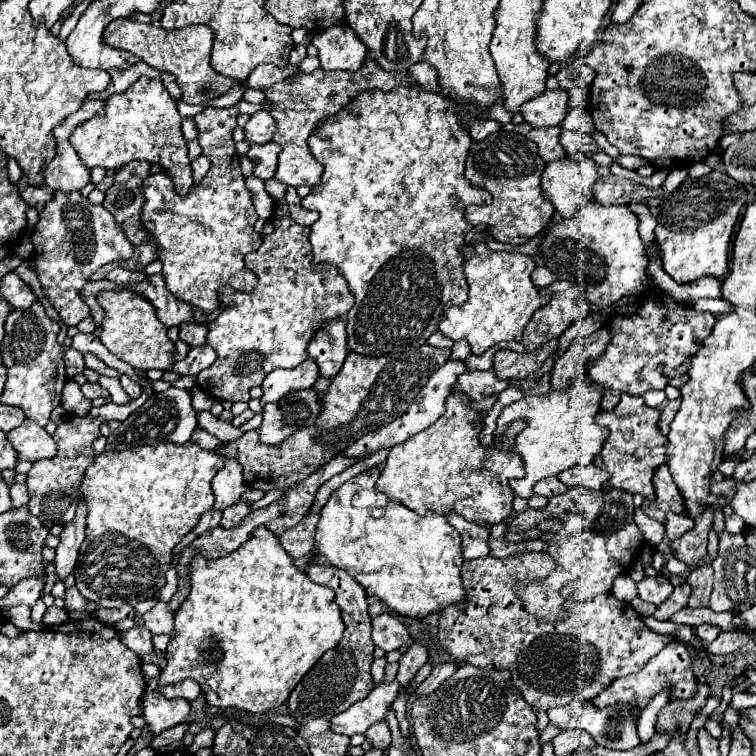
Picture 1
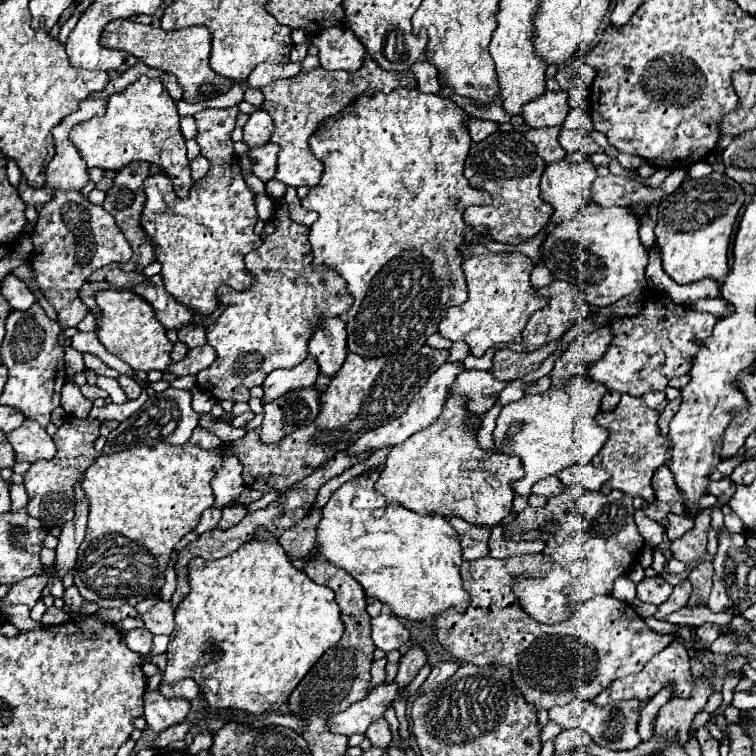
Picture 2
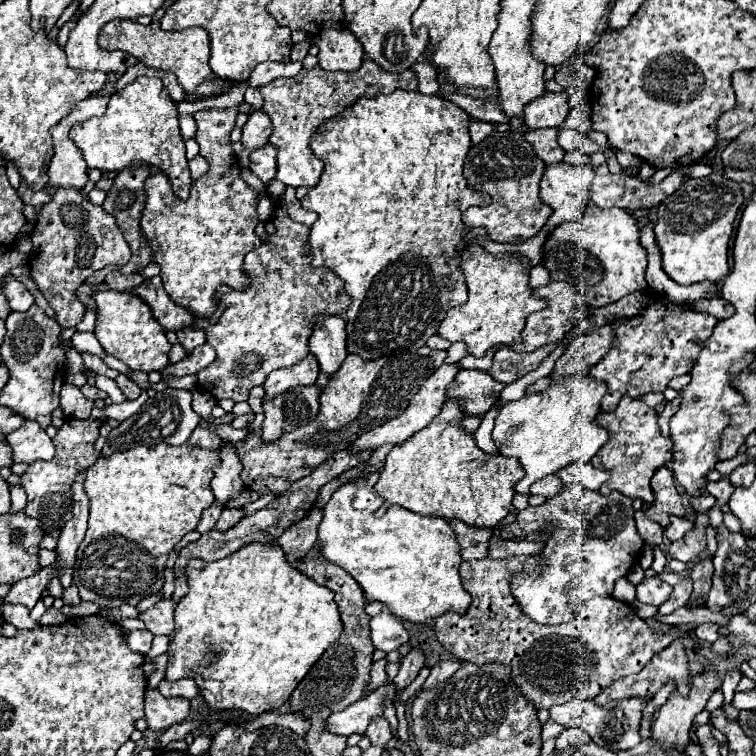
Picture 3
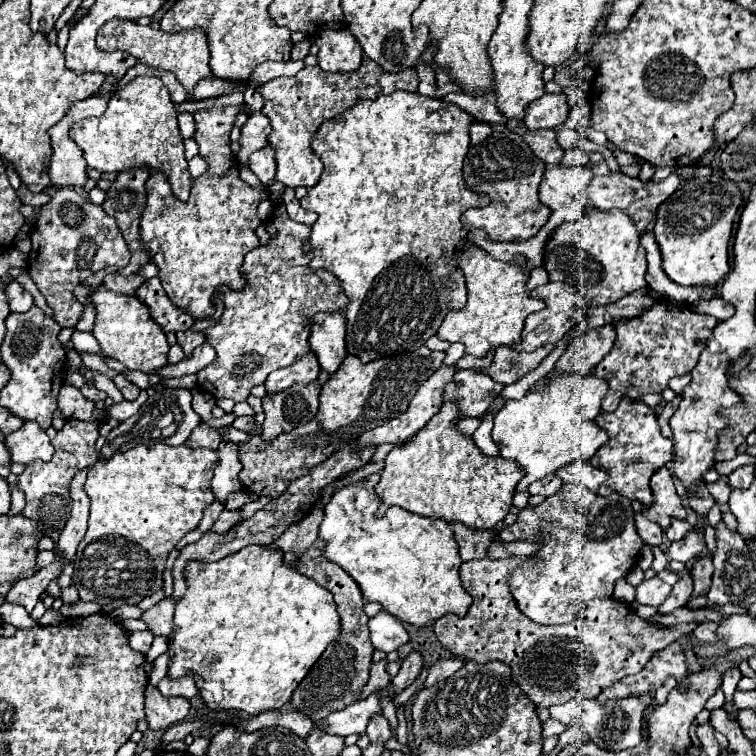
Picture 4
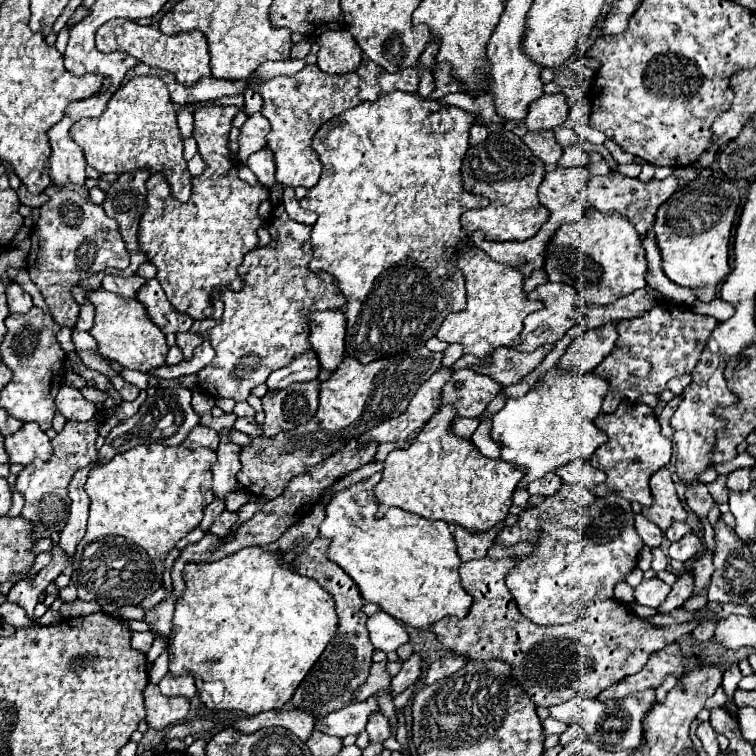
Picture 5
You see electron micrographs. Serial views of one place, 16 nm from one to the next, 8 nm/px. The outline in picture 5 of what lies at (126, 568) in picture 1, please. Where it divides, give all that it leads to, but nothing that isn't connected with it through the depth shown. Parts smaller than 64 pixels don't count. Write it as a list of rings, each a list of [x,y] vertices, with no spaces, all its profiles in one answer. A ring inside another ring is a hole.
[[[136,446],[124,454],[116,454],[108,464],[96,464],[86,480],[86,494],[90,496],[88,530],[76,548],[72,560],[72,584],[78,590],[80,600],[94,600],[100,606],[124,606],[140,604],[146,596],[154,594],[162,586],[164,560],[168,552],[194,530],[204,508],[214,500],[212,494],[212,462],[216,452],[208,448],[184,448],[184,446]]]

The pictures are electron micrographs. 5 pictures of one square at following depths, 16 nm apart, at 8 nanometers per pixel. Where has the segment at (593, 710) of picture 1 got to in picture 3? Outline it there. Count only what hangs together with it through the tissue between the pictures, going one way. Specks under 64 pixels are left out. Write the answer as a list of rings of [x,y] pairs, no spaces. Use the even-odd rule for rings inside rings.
[[[574,698],[564,706],[550,708],[548,712],[550,718],[562,724],[564,728],[570,728],[570,724],[580,724],[580,728],[584,728],[598,746],[608,746],[610,750],[630,750],[638,746],[642,740],[638,734],[638,726],[640,726],[640,712],[644,706],[646,704],[640,704],[640,700],[620,700],[620,704],[598,706],[592,700]]]

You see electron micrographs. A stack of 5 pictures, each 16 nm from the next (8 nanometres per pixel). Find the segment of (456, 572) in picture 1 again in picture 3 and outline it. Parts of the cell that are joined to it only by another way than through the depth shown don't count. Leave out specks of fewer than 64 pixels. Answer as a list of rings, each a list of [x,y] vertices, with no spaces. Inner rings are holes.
[[[374,472],[358,480],[352,480],[352,484],[340,486],[332,494],[330,502],[322,508],[324,516],[318,526],[318,542],[320,542],[322,556],[328,562],[344,568],[362,586],[364,596],[368,600],[378,600],[386,604],[390,612],[398,618],[424,624],[428,622],[428,618],[434,620],[446,610],[456,610],[464,614],[470,604],[470,596],[462,588],[462,580],[458,572],[462,558],[460,558],[460,544],[458,544],[456,532],[440,516],[420,516],[396,504],[388,506],[384,516],[376,518],[374,512],[384,504],[384,498],[378,496],[374,490],[379,476],[378,472]]]

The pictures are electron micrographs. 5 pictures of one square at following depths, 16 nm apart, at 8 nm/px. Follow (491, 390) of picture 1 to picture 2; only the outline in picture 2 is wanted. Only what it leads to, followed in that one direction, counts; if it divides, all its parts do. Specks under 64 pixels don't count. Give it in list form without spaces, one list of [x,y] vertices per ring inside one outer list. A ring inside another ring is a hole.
[[[466,370],[462,372],[456,382],[450,388],[450,394],[460,394],[468,398],[468,408],[476,414],[488,412],[488,408],[494,406],[498,400],[498,394],[506,388],[502,380],[496,380],[492,376],[492,370],[480,372],[480,370]]]

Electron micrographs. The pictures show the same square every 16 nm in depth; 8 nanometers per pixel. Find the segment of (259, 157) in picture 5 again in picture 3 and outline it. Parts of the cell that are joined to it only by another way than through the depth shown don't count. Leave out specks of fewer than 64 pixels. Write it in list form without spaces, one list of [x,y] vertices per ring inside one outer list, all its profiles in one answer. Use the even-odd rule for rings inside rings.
[[[266,144],[264,148],[256,148],[250,152],[250,170],[268,184],[276,174],[276,146]]]

